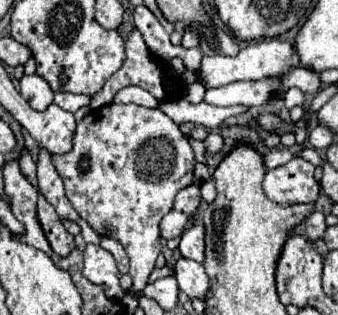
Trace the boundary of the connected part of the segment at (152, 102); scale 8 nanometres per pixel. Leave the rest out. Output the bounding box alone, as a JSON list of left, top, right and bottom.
[112,85,158,107]

